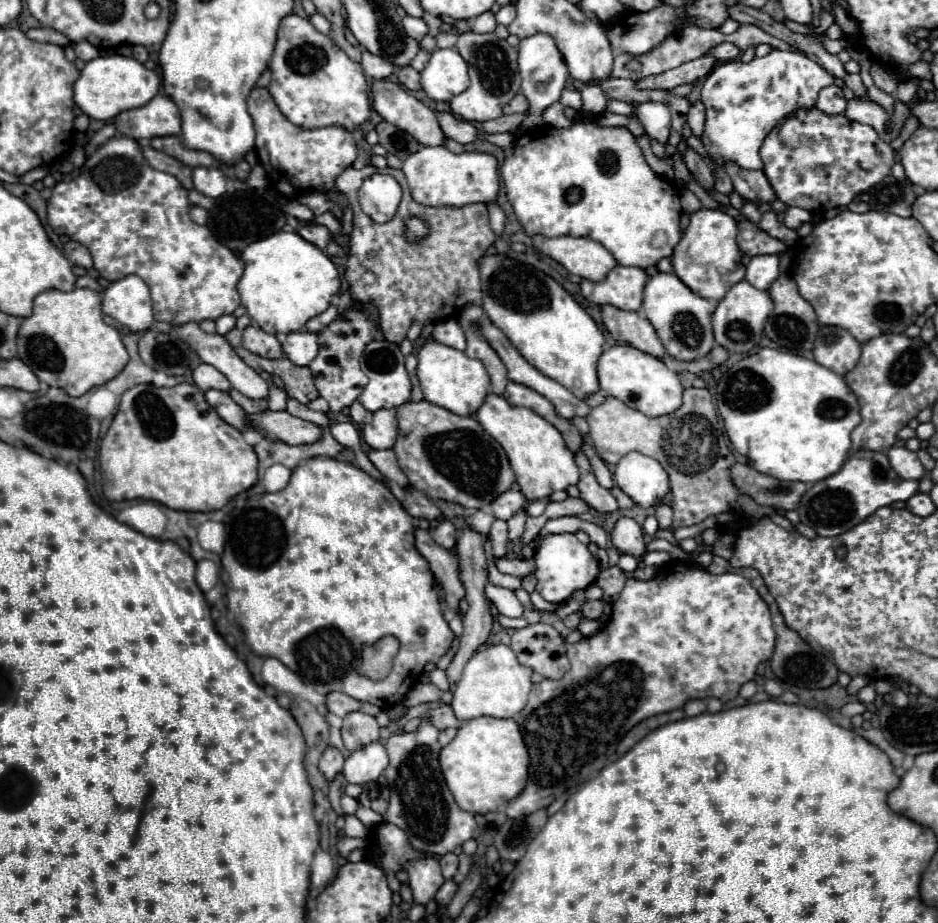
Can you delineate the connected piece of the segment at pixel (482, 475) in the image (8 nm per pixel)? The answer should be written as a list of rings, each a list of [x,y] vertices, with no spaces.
[[[421,400],[399,406],[397,422],[399,422],[399,438],[393,450],[397,454],[399,468],[409,478],[409,484],[425,492],[429,498],[441,498],[461,504],[463,508],[481,510],[489,502],[493,502],[501,492],[507,492],[515,484],[515,474],[511,470],[505,450],[501,448],[501,444],[497,444],[497,440],[493,440],[485,430],[481,430],[481,424],[471,416],[457,416],[441,406]]]

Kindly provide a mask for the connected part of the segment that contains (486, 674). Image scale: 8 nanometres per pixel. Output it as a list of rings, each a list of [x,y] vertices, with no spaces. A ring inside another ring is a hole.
[[[489,646],[487,650],[479,650],[465,666],[463,676],[453,692],[451,708],[457,720],[471,720],[477,716],[493,716],[493,718],[513,718],[527,704],[531,682],[531,668],[521,666],[517,662],[517,654],[505,646]]]

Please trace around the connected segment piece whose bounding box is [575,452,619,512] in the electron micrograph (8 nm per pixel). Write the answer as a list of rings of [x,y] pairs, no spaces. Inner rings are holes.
[[[577,452],[575,462],[579,466],[581,472],[581,480],[577,482],[577,488],[581,492],[581,500],[587,502],[589,508],[597,510],[597,512],[613,512],[617,510],[617,500],[611,496],[609,490],[605,490],[603,486],[599,486],[599,482],[595,480],[595,474],[589,466],[589,460],[583,456],[583,452]]]

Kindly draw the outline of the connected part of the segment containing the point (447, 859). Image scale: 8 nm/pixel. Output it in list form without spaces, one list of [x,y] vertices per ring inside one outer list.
[[[445,854],[439,858],[439,864],[441,864],[441,870],[443,870],[443,878],[445,880],[451,880],[453,874],[457,872],[457,866],[459,866],[459,858],[455,854]]]

